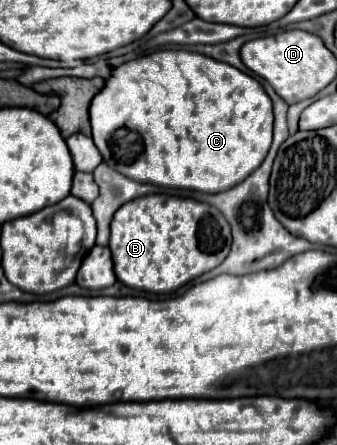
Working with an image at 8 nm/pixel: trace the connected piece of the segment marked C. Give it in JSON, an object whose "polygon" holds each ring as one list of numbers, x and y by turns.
{"polygon":[[167,49,119,65,91,101,93,141,103,161,129,179,161,187,221,193,259,167,273,141,271,99,257,79,211,57]]}

